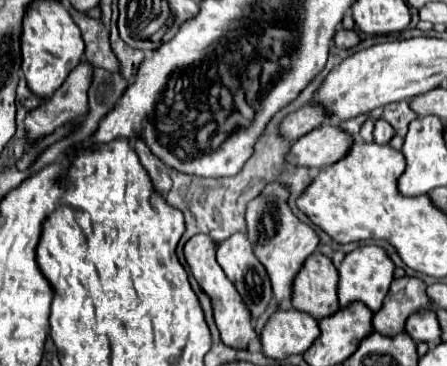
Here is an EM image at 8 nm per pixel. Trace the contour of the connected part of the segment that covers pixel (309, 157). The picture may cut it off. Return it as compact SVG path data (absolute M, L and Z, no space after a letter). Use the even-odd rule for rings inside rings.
M323 123L317 129L303 135L301 139L297 139L295 143L291 143L291 149L285 155L285 159L295 167L321 169L339 161L343 153L349 151L349 145L351 135L347 135L331 123Z

